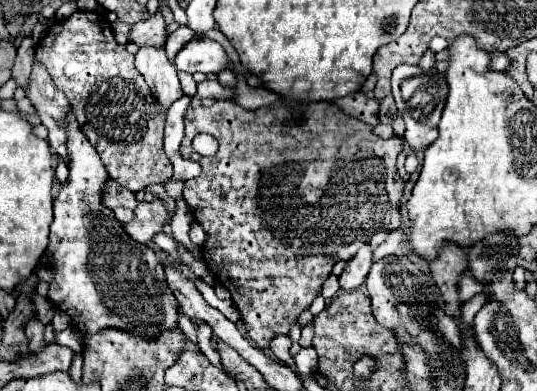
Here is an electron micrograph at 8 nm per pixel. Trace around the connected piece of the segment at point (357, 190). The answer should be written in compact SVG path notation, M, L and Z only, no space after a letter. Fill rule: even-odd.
M218 100L212 106L198 106L192 108L188 106L186 114L184 114L184 140L180 146L180 154L186 160L194 160L202 166L202 174L198 178L192 178L188 182L184 182L184 200L192 210L192 216L196 218L196 222L204 228L206 232L206 242L202 244L202 258L206 262L206 266L212 270L212 274L216 274L218 282L222 286L226 286L232 294L232 300L240 312L240 318L246 326L246 332L250 336L250 340L256 342L258 348L268 348L270 340L284 334L290 334L292 324L298 320L300 312L308 310L312 300L316 296L320 296L322 284L324 280L330 276L332 266L338 260L352 260L354 254L368 244L368 240L378 232L378 230L396 230L400 226L400 198L404 194L404 180L398 174L396 168L396 158L402 152L404 140L400 136L392 136L388 140L380 138L374 134L374 128L344 114L334 102L314 102L314 104L302 104L298 110L288 108L286 104L278 102L278 106L264 106L258 108L254 112L248 112L244 108L240 108L236 102L232 100ZM198 134L210 134L218 140L218 152L214 156L200 156L198 152L194 152L192 148L192 140Z

